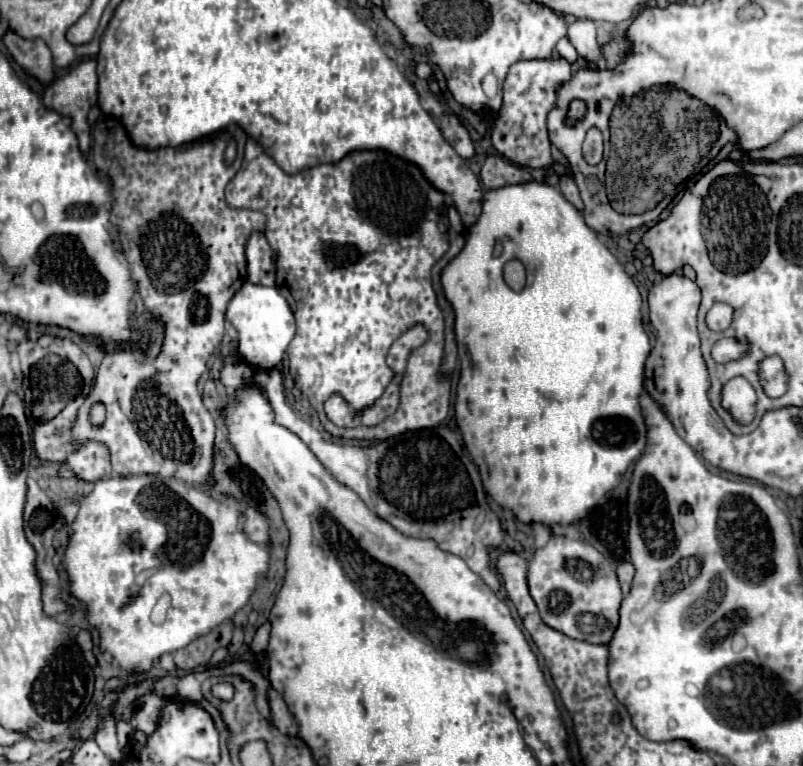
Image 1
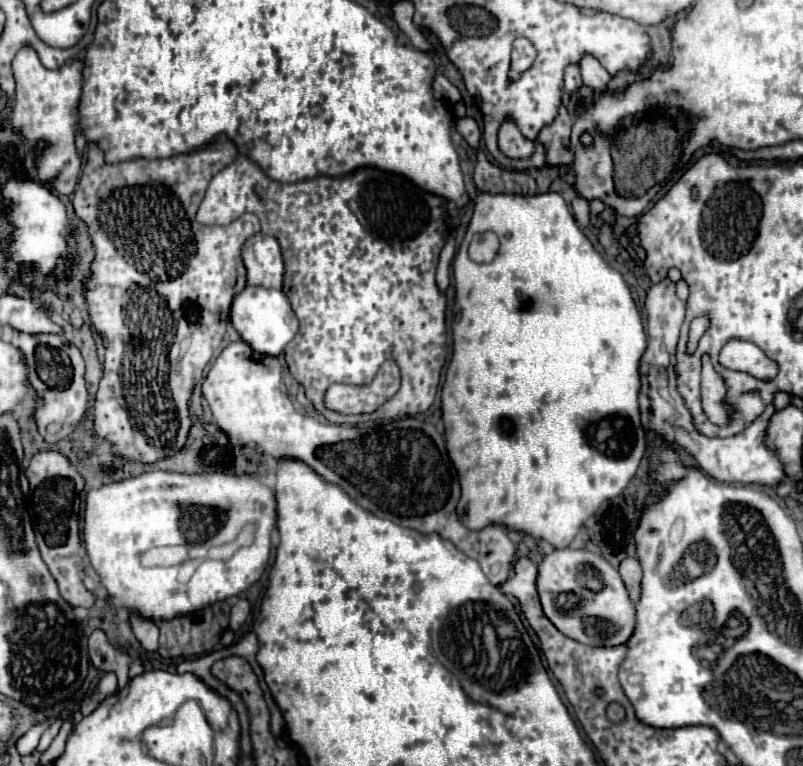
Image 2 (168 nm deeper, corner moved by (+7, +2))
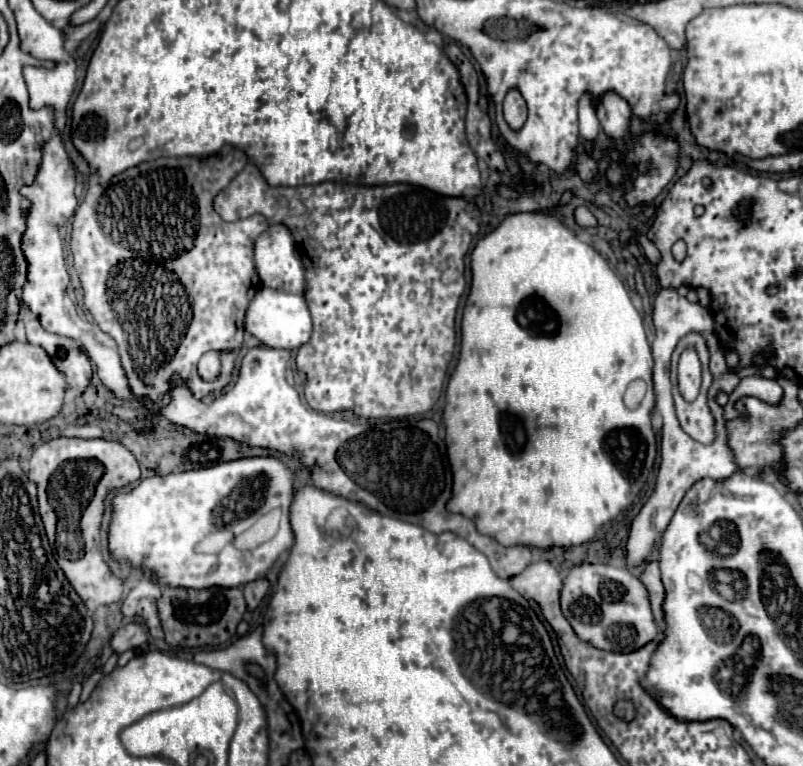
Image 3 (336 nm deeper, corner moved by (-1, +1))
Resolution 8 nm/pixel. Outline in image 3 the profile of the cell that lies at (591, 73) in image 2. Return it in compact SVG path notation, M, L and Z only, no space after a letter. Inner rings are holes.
M607 91L605 95L599 97L597 103L597 117L603 127L603 131L613 137L621 139L623 133L629 127L629 117L631 117L631 107L623 97L619 97L613 91Z

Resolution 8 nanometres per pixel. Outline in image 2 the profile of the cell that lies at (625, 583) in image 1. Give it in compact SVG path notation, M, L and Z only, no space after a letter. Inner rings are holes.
M625 558L619 566L619 574L629 590L631 600L637 602L641 594L641 564L637 562L637 558Z

